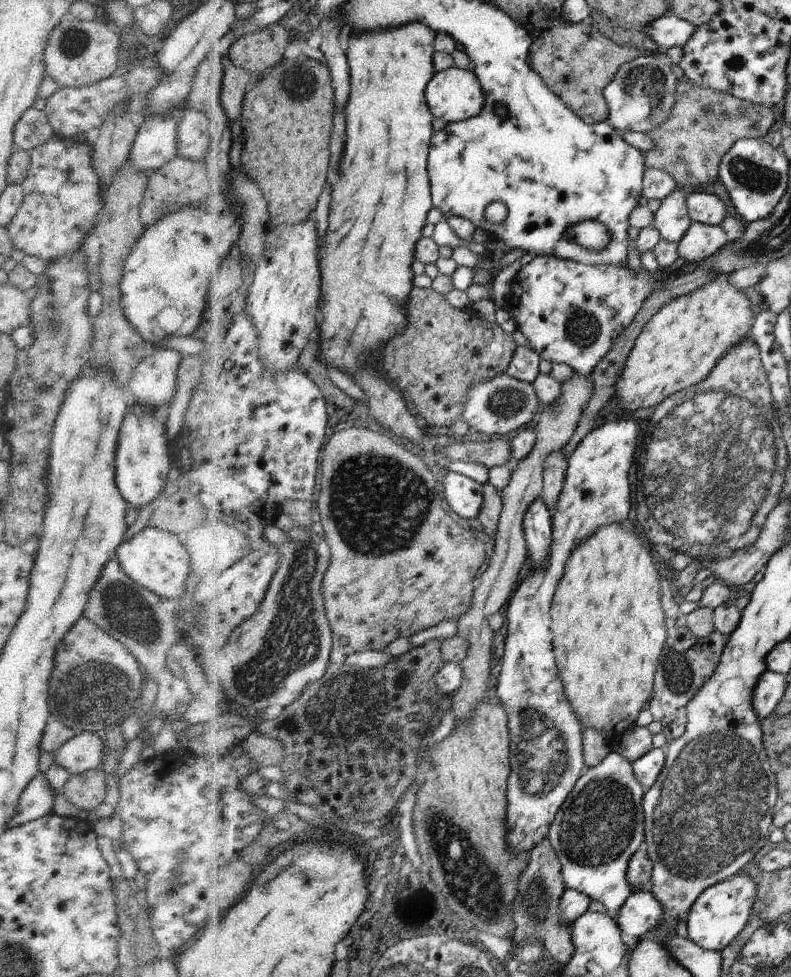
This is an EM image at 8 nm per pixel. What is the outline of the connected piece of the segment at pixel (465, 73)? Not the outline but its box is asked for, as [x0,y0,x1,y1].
[427,67,485,124]

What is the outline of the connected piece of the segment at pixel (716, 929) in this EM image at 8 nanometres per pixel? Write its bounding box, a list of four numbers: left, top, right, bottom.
[686,872,757,950]

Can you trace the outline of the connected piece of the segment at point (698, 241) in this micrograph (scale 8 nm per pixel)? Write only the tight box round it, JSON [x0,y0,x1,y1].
[677,222,728,263]

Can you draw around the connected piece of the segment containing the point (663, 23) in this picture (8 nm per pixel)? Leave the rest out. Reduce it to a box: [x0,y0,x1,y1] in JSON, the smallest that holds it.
[642,13,696,50]

